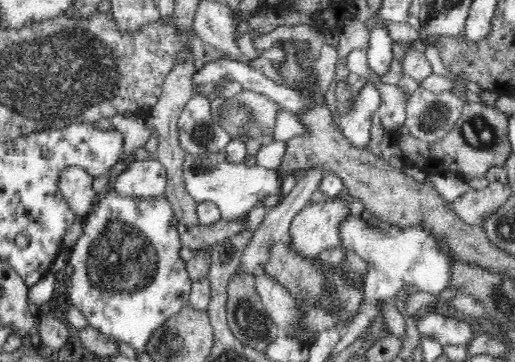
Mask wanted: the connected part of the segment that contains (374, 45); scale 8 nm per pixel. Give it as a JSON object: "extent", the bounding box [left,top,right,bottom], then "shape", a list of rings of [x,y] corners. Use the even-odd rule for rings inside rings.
{"extent":[365,20,393,81],"shape":[[[370,20],[368,23],[370,37],[368,46],[365,49],[368,58],[369,68],[378,78],[383,81],[383,76],[389,72],[391,60],[393,60],[393,39],[385,30],[381,21]]]}

